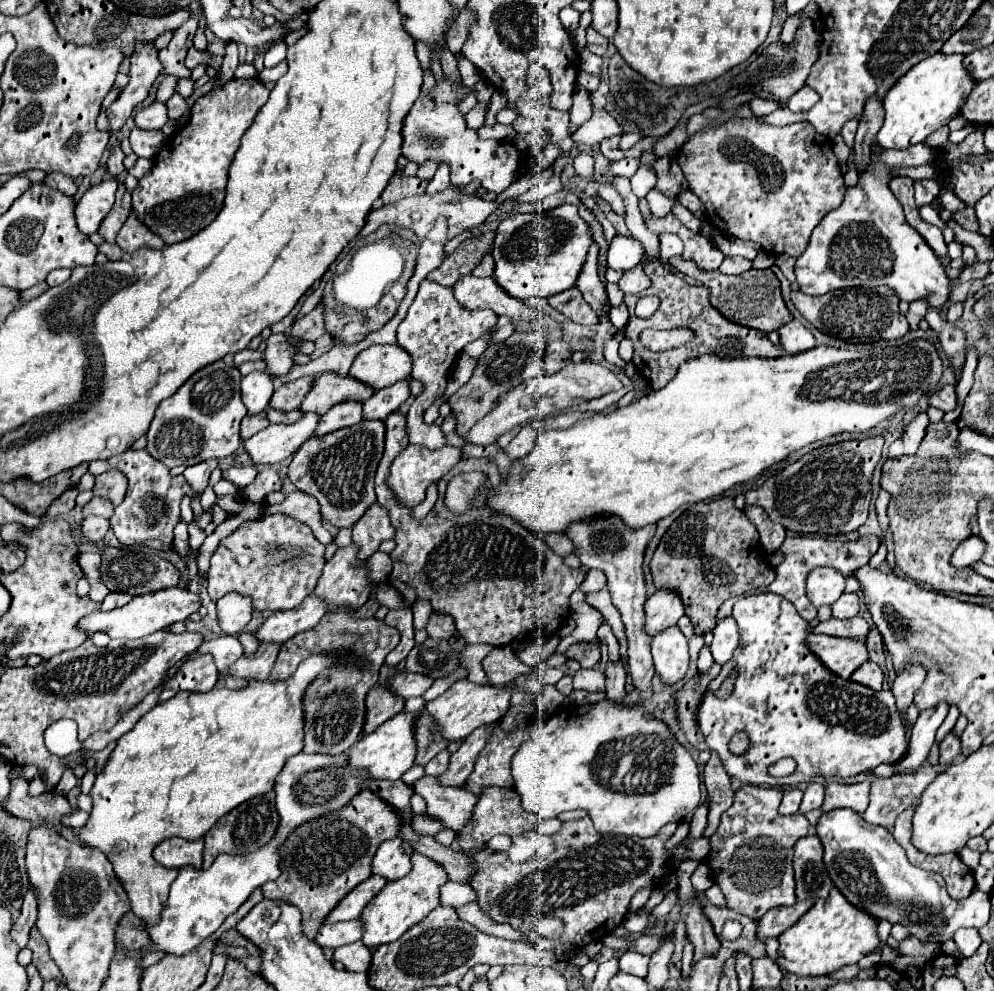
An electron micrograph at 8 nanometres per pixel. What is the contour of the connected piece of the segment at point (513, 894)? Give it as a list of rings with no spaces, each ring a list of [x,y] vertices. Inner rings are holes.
[[[589,817],[579,819],[579,821],[565,821],[565,823],[561,825],[561,829],[553,835],[555,851],[553,851],[551,855],[543,857],[543,859],[529,859],[529,861],[525,861],[525,863],[513,863],[513,861],[509,861],[507,853],[503,853],[503,851],[493,851],[493,849],[489,849],[489,847],[483,847],[483,849],[475,851],[475,853],[473,853],[473,875],[471,875],[471,879],[469,879],[469,885],[471,885],[471,887],[475,889],[475,893],[477,893],[477,903],[479,903],[481,911],[483,911],[485,915],[489,915],[493,921],[497,921],[497,923],[509,923],[513,929],[521,931],[523,935],[535,935],[535,937],[539,937],[537,933],[531,933],[531,927],[539,921],[539,917],[557,917],[557,919],[561,919],[561,921],[565,923],[563,935],[561,935],[561,937],[563,937],[561,943],[571,945],[571,947],[585,947],[585,945],[589,945],[589,943],[595,941],[593,935],[595,935],[597,929],[603,929],[603,927],[605,927],[605,933],[609,933],[609,931],[613,931],[615,927],[621,925],[621,921],[625,919],[625,915],[627,915],[627,911],[629,911],[629,903],[631,903],[631,897],[635,895],[635,891],[639,891],[639,889],[643,889],[643,887],[647,887],[647,885],[653,885],[653,883],[657,885],[665,875],[671,873],[671,861],[665,857],[665,843],[667,843],[667,839],[675,833],[675,829],[677,829],[677,823],[667,823],[667,825],[661,829],[661,833],[657,833],[657,835],[653,835],[653,837],[647,837],[647,839],[641,839],[641,837],[601,835],[601,833],[595,831],[595,827],[593,827],[593,823],[591,823]]]

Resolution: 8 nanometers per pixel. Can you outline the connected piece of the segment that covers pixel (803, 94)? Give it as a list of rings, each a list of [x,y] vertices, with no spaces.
[[[801,87],[797,93],[793,93],[793,97],[789,99],[789,109],[793,111],[793,113],[801,113],[801,111],[809,111],[815,103],[819,101],[819,97],[817,97],[817,93],[811,89],[811,87]]]

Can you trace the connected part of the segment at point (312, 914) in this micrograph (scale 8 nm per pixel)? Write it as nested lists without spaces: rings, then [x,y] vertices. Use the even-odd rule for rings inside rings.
[[[361,789],[345,807],[305,821],[289,833],[279,849],[281,875],[261,887],[265,899],[281,899],[297,905],[303,913],[303,931],[309,939],[323,925],[329,909],[353,887],[369,879],[369,865],[377,847],[397,835],[397,817],[389,805],[381,805],[375,793]]]

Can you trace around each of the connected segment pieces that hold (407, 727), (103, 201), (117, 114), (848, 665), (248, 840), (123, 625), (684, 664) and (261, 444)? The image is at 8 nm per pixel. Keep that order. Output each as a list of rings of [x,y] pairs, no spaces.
[[[399,713],[397,717],[385,721],[377,731],[369,733],[367,737],[361,737],[347,753],[349,753],[349,765],[355,771],[361,771],[363,779],[399,779],[411,765],[415,757],[415,745],[413,745],[413,717],[415,713]]]
[[[103,181],[83,193],[83,197],[75,205],[75,221],[77,229],[83,235],[91,235],[99,229],[105,213],[113,207],[117,181]]]
[[[137,45],[137,53],[133,53],[133,61],[131,61],[131,73],[129,73],[131,79],[127,87],[121,89],[119,99],[107,109],[107,117],[113,131],[117,131],[127,121],[133,107],[147,97],[153,81],[161,71],[157,53],[159,51],[153,49],[153,45]]]
[[[811,633],[805,639],[811,653],[837,677],[849,679],[851,673],[867,661],[867,643],[857,645],[857,641],[845,641],[841,637],[825,637]]]
[[[275,791],[257,795],[245,803],[241,803],[239,807],[235,807],[231,813],[227,813],[225,817],[221,817],[211,831],[205,835],[205,849],[203,849],[203,869],[211,867],[211,863],[215,861],[217,855],[227,853],[227,855],[245,855],[245,853],[253,853],[259,847],[267,845],[275,831],[279,827],[279,815],[275,809]]]
[[[171,587],[171,589],[161,589],[157,593],[137,595],[127,605],[123,605],[119,609],[113,609],[113,611],[101,611],[101,609],[97,609],[97,611],[85,615],[77,623],[77,627],[81,631],[85,631],[87,637],[93,637],[93,633],[101,631],[101,633],[107,633],[111,639],[117,639],[117,637],[139,639],[139,637],[151,635],[155,631],[161,631],[161,629],[165,629],[171,623],[185,621],[191,613],[197,613],[199,607],[201,607],[199,595],[195,595],[191,591],[185,591],[185,589],[179,589],[179,587]]]
[[[669,627],[665,633],[659,633],[651,641],[651,653],[661,683],[675,685],[685,677],[689,669],[687,637],[677,627]]]
[[[305,413],[297,423],[269,425],[263,431],[241,441],[241,445],[255,465],[273,465],[297,453],[299,447],[311,437],[317,421],[319,415]]]

